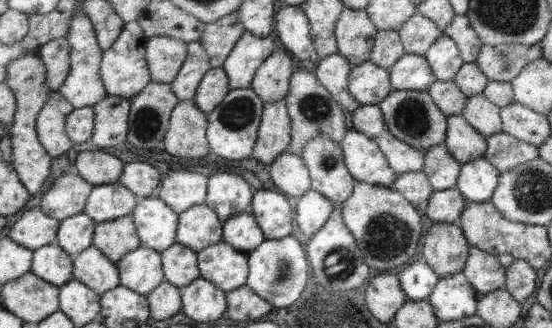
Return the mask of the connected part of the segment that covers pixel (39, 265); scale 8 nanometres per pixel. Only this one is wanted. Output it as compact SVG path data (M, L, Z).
M59 243L34 250L32 272L61 288L74 279L74 256Z

